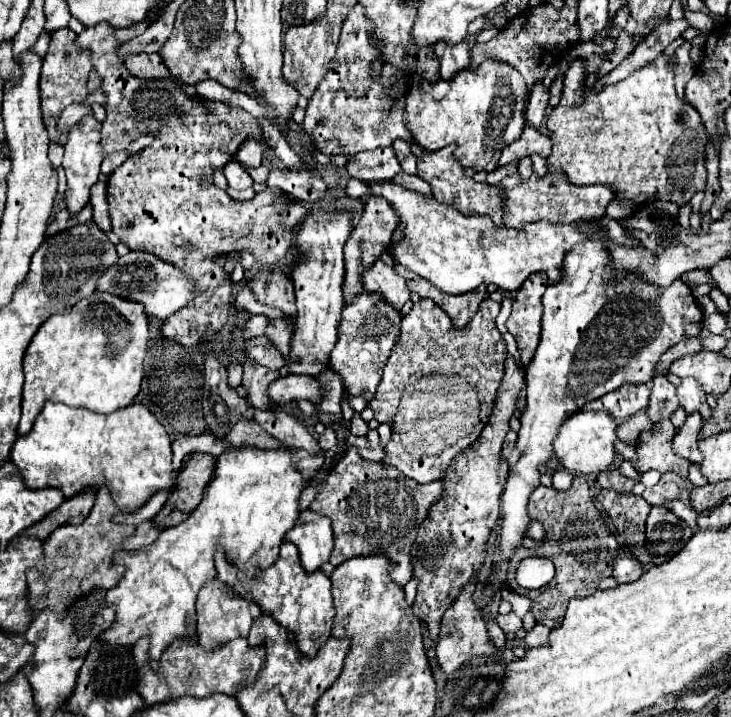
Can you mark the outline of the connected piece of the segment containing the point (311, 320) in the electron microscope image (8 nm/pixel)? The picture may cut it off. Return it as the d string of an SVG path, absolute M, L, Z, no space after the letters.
M346 211L314 213L300 227L296 241L302 251L302 261L294 267L292 281L296 289L296 327L290 341L290 373L318 375L328 369L330 351L338 341L338 323L344 307L342 277L344 277L344 243L350 235L350 215Z

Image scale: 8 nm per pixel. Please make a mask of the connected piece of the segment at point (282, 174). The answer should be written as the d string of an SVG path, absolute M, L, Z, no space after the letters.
M310 169L272 171L268 185L278 187L300 201L310 201L310 203L322 201L322 197L326 195L326 183L320 177L316 177Z

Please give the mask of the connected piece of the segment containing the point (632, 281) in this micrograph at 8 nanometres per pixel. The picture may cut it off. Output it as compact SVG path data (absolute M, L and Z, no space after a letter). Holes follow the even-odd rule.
M586 241L572 249L572 253L566 255L564 261L564 277L550 285L542 297L544 315L542 315L542 335L540 345L534 353L534 359L526 367L526 383L528 383L528 395L526 395L526 407L520 415L520 431L518 431L518 449L522 451L520 461L510 469L506 489L502 493L502 531L500 531L500 555L504 561L500 561L498 575L490 577L492 587L504 585L506 581L506 569L508 561L506 557L512 557L516 549L520 547L520 541L524 539L524 531L528 525L526 515L526 503L530 493L540 485L540 471L538 465L546 463L552 457L552 441L558 433L558 427L568 419L574 411L582 409L584 403L594 401L610 391L616 391L624 383L648 383L652 379L654 367L662 353L666 353L670 347L674 347L678 341L686 337L696 337L702 331L702 311L690 291L690 287L684 281L676 281L674 285L662 289L658 285L650 285L642 281L638 275L616 275L610 271L608 263L610 255L602 243ZM554 385L560 387L560 395L556 397Z

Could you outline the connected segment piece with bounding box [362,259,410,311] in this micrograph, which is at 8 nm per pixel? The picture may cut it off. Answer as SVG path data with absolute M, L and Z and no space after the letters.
M380 259L370 269L366 269L362 279L368 293L376 293L382 301L386 301L398 311L402 311L402 305L410 299L406 281L392 267L384 265Z

